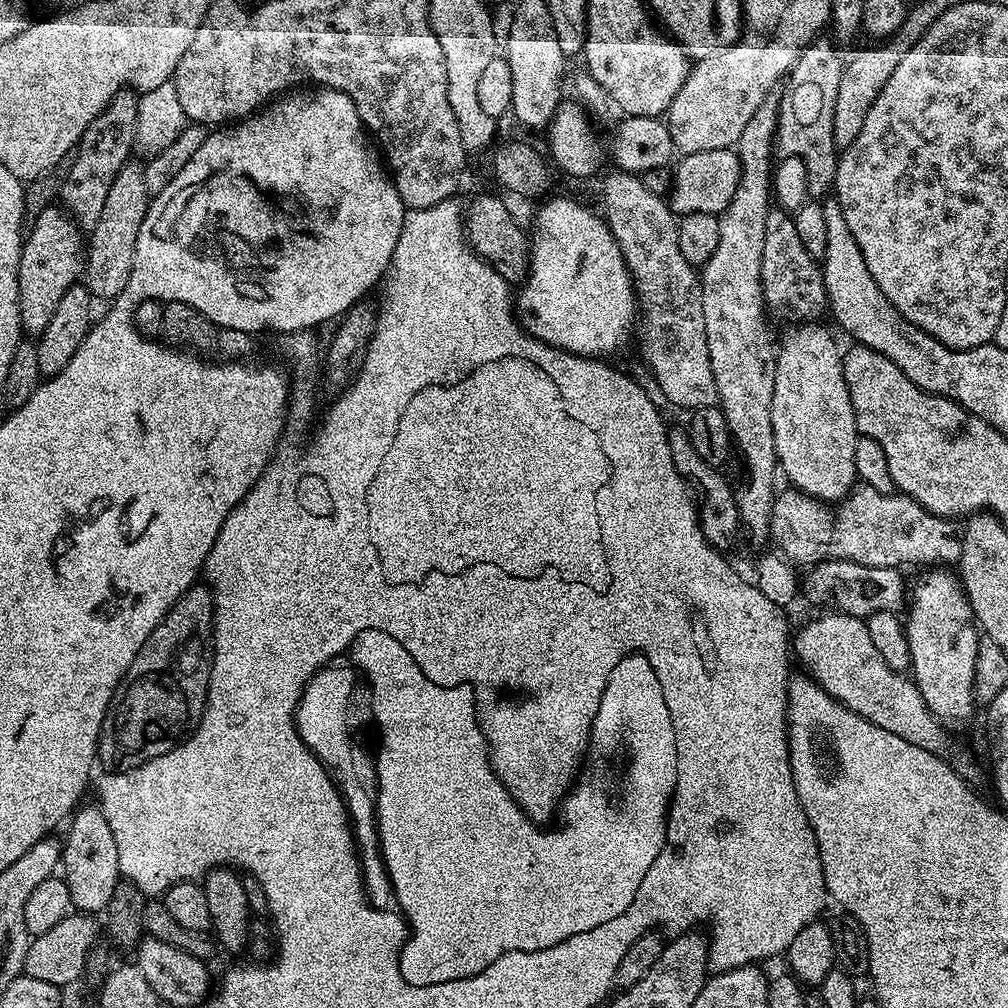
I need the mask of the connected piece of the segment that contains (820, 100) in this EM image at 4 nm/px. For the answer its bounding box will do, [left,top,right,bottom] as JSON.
[775,38,845,198]

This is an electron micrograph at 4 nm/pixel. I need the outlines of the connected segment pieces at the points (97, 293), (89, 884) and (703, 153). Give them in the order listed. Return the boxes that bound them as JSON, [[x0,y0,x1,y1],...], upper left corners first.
[[82,162,149,302],[62,806,122,914],[666,148,740,217]]

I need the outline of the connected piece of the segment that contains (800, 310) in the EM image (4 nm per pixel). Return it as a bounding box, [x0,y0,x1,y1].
[762,210,828,322]

